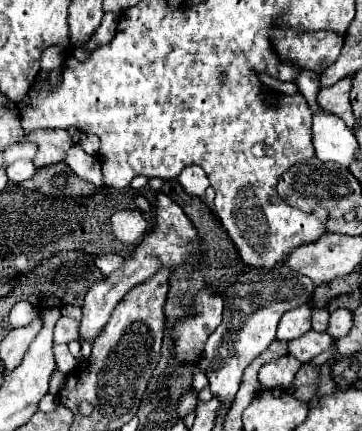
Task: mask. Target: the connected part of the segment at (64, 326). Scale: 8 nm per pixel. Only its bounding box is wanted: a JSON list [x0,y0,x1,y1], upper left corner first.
[54,317,78,343]

